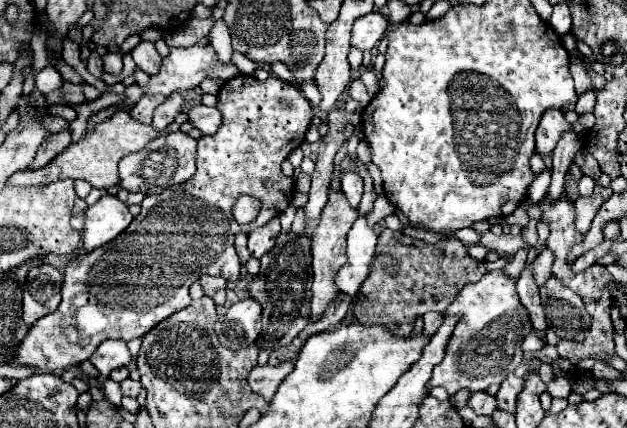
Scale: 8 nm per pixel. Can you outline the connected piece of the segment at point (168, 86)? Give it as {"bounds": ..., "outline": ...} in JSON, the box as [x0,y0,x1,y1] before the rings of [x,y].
{"bounds":[134,45,238,97],"outline":[[[210,45],[206,47],[188,47],[188,49],[176,49],[172,47],[170,49],[170,55],[164,57],[164,63],[160,67],[160,71],[156,75],[148,75],[144,73],[142,69],[136,69],[134,71],[134,83],[142,89],[144,95],[164,95],[164,97],[170,97],[174,91],[184,91],[184,89],[194,89],[196,85],[202,83],[204,77],[220,77],[224,81],[232,79],[238,75],[238,69],[230,63],[230,65],[222,65],[218,59],[216,59],[216,53]]]}

